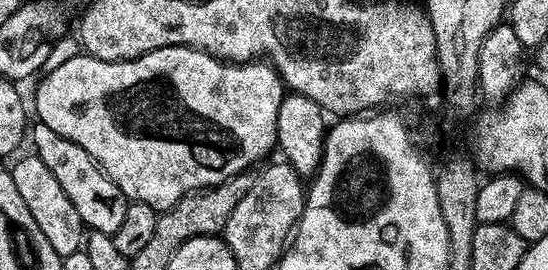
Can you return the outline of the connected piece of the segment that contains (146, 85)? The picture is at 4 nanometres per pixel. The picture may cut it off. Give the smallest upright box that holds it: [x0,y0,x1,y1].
[35,46,286,212]

